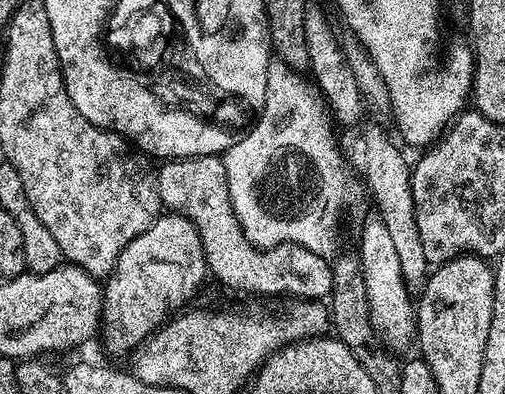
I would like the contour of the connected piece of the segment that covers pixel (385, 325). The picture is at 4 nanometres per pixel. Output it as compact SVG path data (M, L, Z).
M372 216L361 230L361 271L367 284L367 300L371 308L373 329L380 334L385 345L390 348L405 346L415 338L415 302L409 299L411 293L403 272L399 268L399 256L395 253L395 243L387 236L387 224L380 216Z

